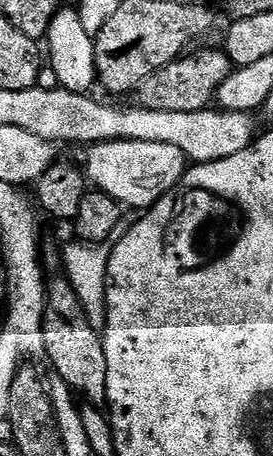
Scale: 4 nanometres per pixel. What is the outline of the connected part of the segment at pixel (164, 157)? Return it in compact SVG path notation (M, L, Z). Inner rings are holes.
M115 139L113 143L87 146L86 178L97 190L111 195L123 208L149 209L159 203L172 188L178 186L188 170L188 160L180 149L154 141Z

